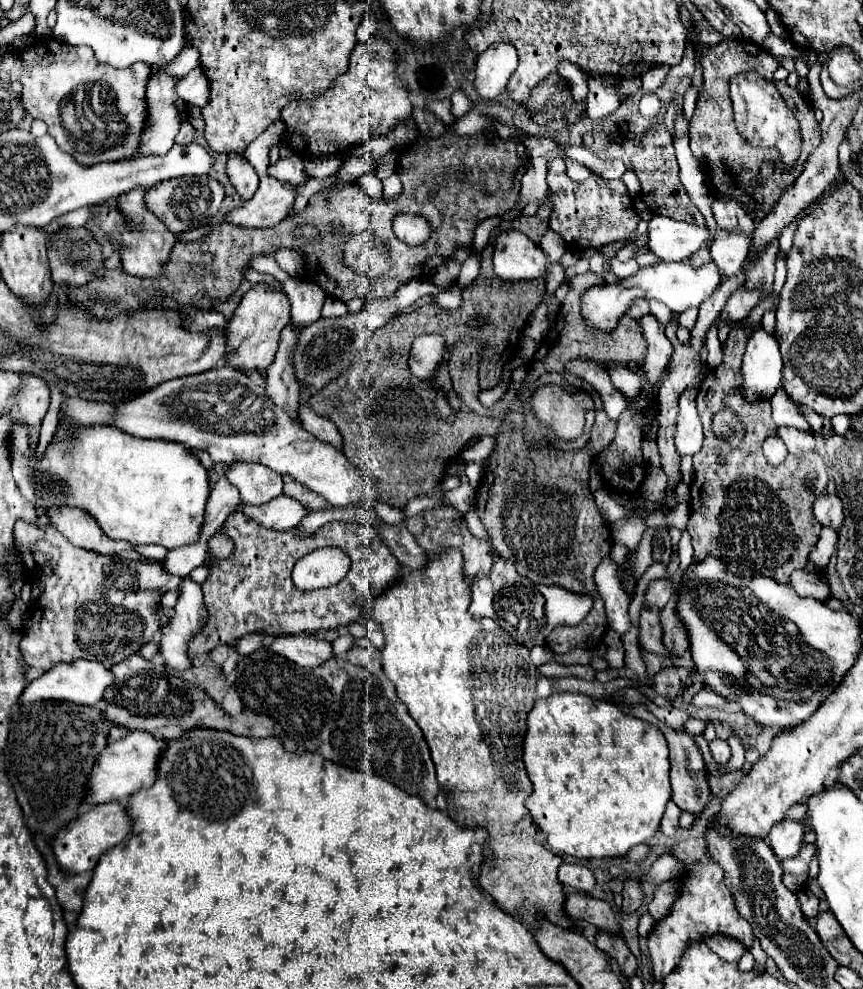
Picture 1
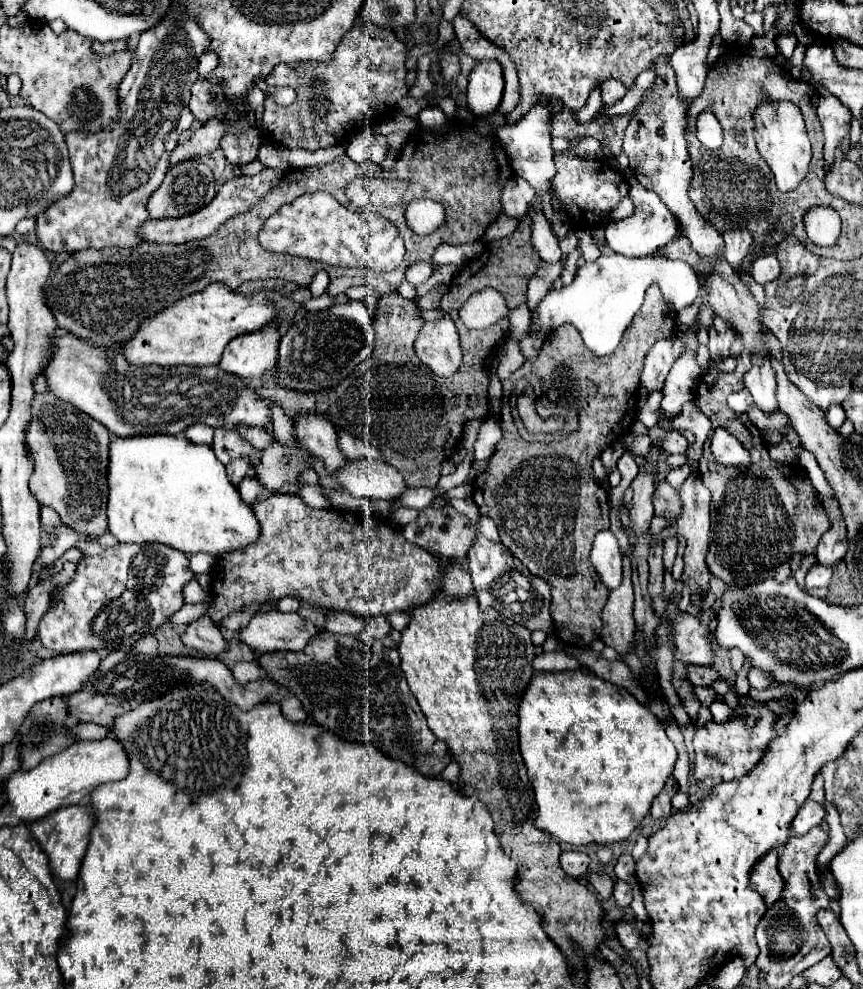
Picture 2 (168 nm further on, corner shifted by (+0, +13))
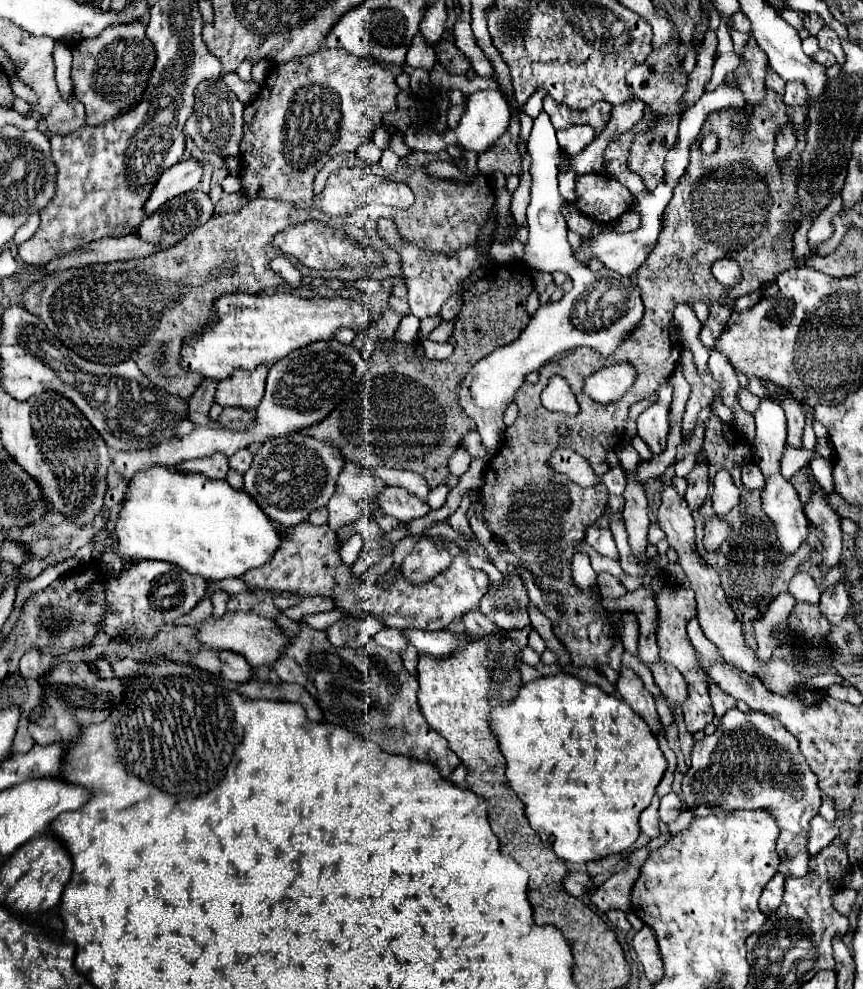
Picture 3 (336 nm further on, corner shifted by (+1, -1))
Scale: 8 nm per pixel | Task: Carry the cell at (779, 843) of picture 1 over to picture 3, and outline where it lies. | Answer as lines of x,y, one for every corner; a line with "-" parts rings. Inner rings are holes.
816,816
810,824
812,824
812,830
810,830
808,848
810,848
810,854
814,856
816,852
832,844
832,840
840,834
840,828
832,822
826,822
822,816

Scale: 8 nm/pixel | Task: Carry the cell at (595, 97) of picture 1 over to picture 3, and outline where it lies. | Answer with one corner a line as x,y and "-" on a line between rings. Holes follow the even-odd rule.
568,126
566,130
558,130
558,142
564,154
578,154
594,140
592,126

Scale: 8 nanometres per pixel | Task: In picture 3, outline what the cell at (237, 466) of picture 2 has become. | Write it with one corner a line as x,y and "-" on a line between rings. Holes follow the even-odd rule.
244,448
244,450
236,452
234,456
230,456
230,468
234,468
240,474
244,474
250,468
250,462
252,462
252,450
250,448

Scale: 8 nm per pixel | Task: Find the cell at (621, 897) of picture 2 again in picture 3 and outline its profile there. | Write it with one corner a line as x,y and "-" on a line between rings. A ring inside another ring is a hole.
610,910
610,912
606,912
606,916
608,916
608,920
612,922
612,926
616,926
616,928
620,928
620,930
624,930
624,932
628,932
628,930
632,928
630,922
626,920
626,914
620,912
620,910

